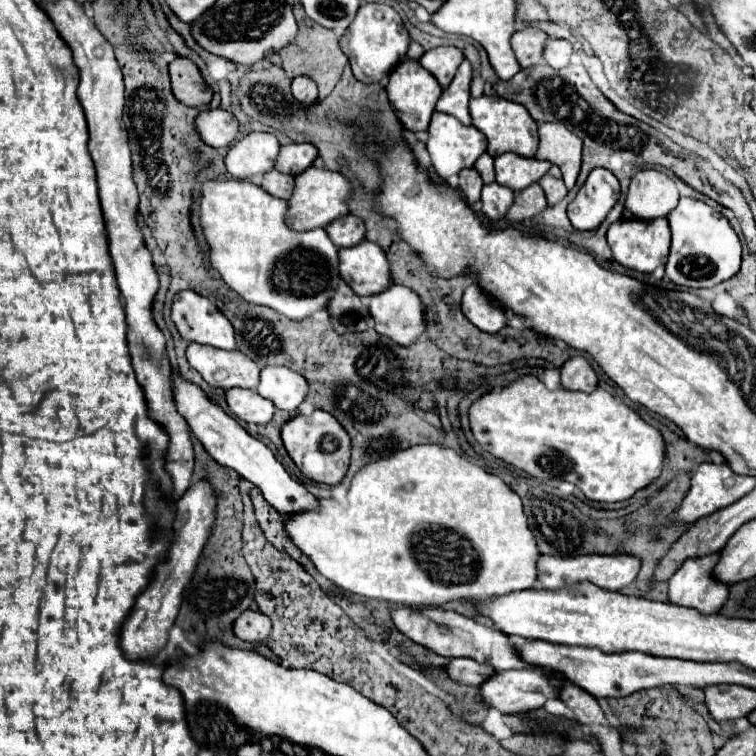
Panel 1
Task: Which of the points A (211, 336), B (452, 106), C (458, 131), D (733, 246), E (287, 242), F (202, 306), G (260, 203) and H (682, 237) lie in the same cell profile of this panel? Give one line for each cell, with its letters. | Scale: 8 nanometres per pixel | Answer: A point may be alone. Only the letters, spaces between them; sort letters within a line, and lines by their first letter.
A F
B
C
D H
E G

